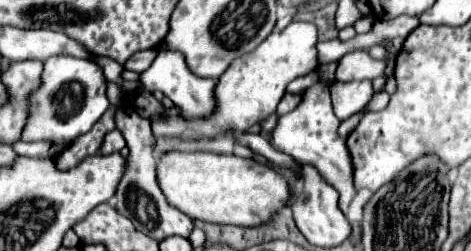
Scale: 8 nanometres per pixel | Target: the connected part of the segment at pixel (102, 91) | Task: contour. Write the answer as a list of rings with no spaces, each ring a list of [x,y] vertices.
[[[52,56],[44,62],[42,86],[32,94],[32,114],[22,132],[24,142],[52,140],[54,144],[68,144],[86,134],[100,116],[108,110],[106,78],[102,68],[94,60],[82,60],[72,56]]]

